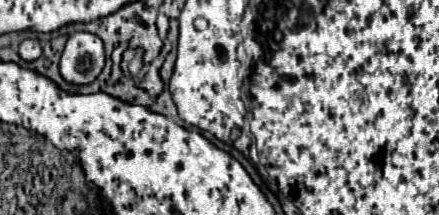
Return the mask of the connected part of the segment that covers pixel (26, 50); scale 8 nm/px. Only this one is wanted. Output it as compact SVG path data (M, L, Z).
M26 39L20 43L20 49L18 49L18 55L24 59L24 61L36 61L40 55L42 55L42 47L36 39Z

